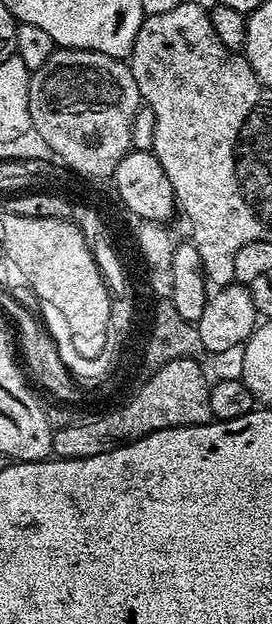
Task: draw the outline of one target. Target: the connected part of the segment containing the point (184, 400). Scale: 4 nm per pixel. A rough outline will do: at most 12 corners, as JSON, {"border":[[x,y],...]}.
{"border":[[199,360],[169,362],[130,408],[56,427],[61,460],[210,424]]}

